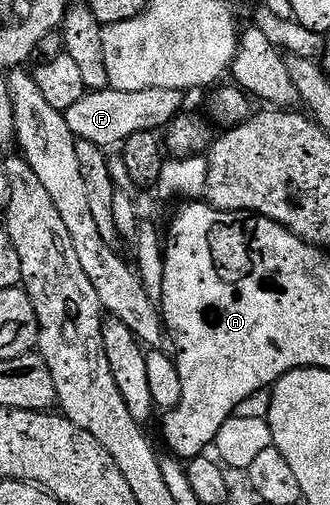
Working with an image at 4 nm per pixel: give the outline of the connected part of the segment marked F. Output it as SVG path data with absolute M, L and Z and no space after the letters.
M94 89L86 91L83 99L64 110L67 127L71 127L78 141L95 143L102 147L120 146L136 132L154 132L166 128L170 121L182 112L180 89L144 89L143 91L119 91L118 89Z

